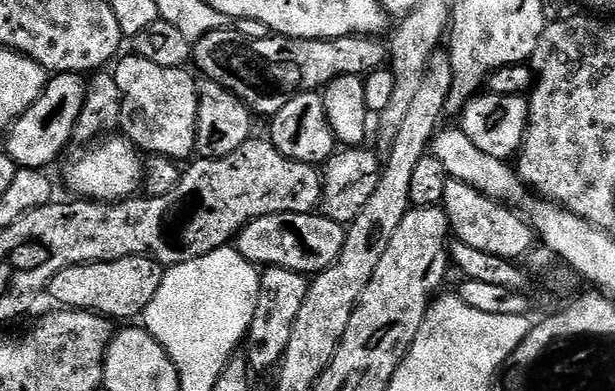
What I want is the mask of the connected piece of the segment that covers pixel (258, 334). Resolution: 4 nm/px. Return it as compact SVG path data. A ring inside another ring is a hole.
M267 268L261 274L258 306L244 342L244 356L255 374L273 370L281 362L284 351L288 351L288 339L292 339L296 315L300 315L300 307L304 307L307 288L307 278L296 271Z

